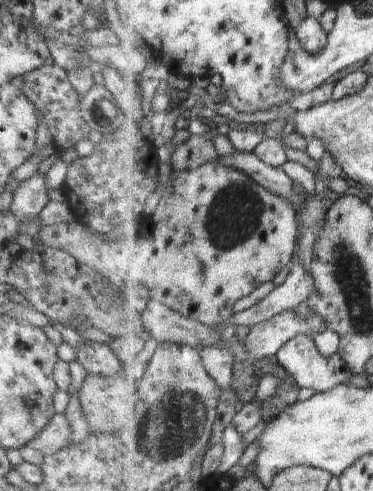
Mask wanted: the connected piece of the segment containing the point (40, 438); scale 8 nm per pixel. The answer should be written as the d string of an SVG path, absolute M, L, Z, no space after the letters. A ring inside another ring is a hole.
M55 413L46 430L29 441L27 446L40 450L44 456L52 455L70 444L71 435L72 430L64 413Z

